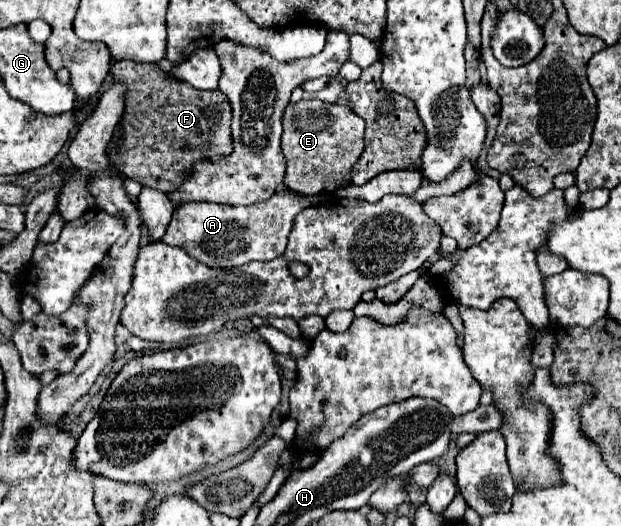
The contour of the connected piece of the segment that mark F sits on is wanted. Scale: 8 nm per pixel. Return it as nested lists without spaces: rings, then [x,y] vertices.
[[[120,60],[114,62],[110,74],[116,82],[128,86],[128,102],[122,116],[126,134],[116,162],[120,162],[120,172],[130,180],[160,192],[172,192],[186,178],[194,162],[232,152],[232,108],[218,90],[196,90],[186,82],[168,78],[168,72],[160,70],[154,62]]]

